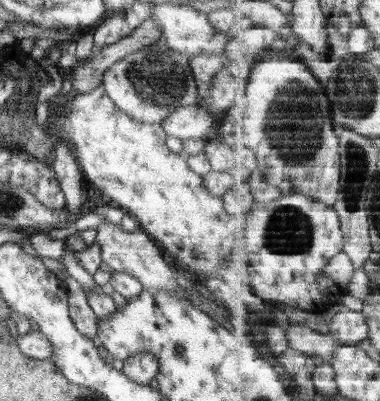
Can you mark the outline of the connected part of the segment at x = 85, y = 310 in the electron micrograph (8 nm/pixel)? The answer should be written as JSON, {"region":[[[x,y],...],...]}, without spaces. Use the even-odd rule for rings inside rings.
{"region":[[[71,277],[65,281],[69,301],[69,315],[74,327],[86,338],[92,340],[98,331],[98,318],[86,299],[86,292],[79,282]]]}

